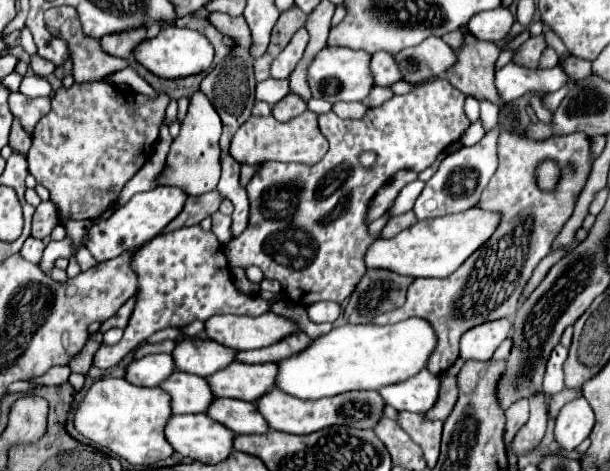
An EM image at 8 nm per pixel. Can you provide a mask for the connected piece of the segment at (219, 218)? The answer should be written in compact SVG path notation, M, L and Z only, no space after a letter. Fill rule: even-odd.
M218 210L218 212L214 212L210 218L212 218L212 232L220 238L222 244L228 244L230 238L232 238L232 236L230 236L230 222L232 222L230 216L226 216L226 214L222 214L222 212Z

